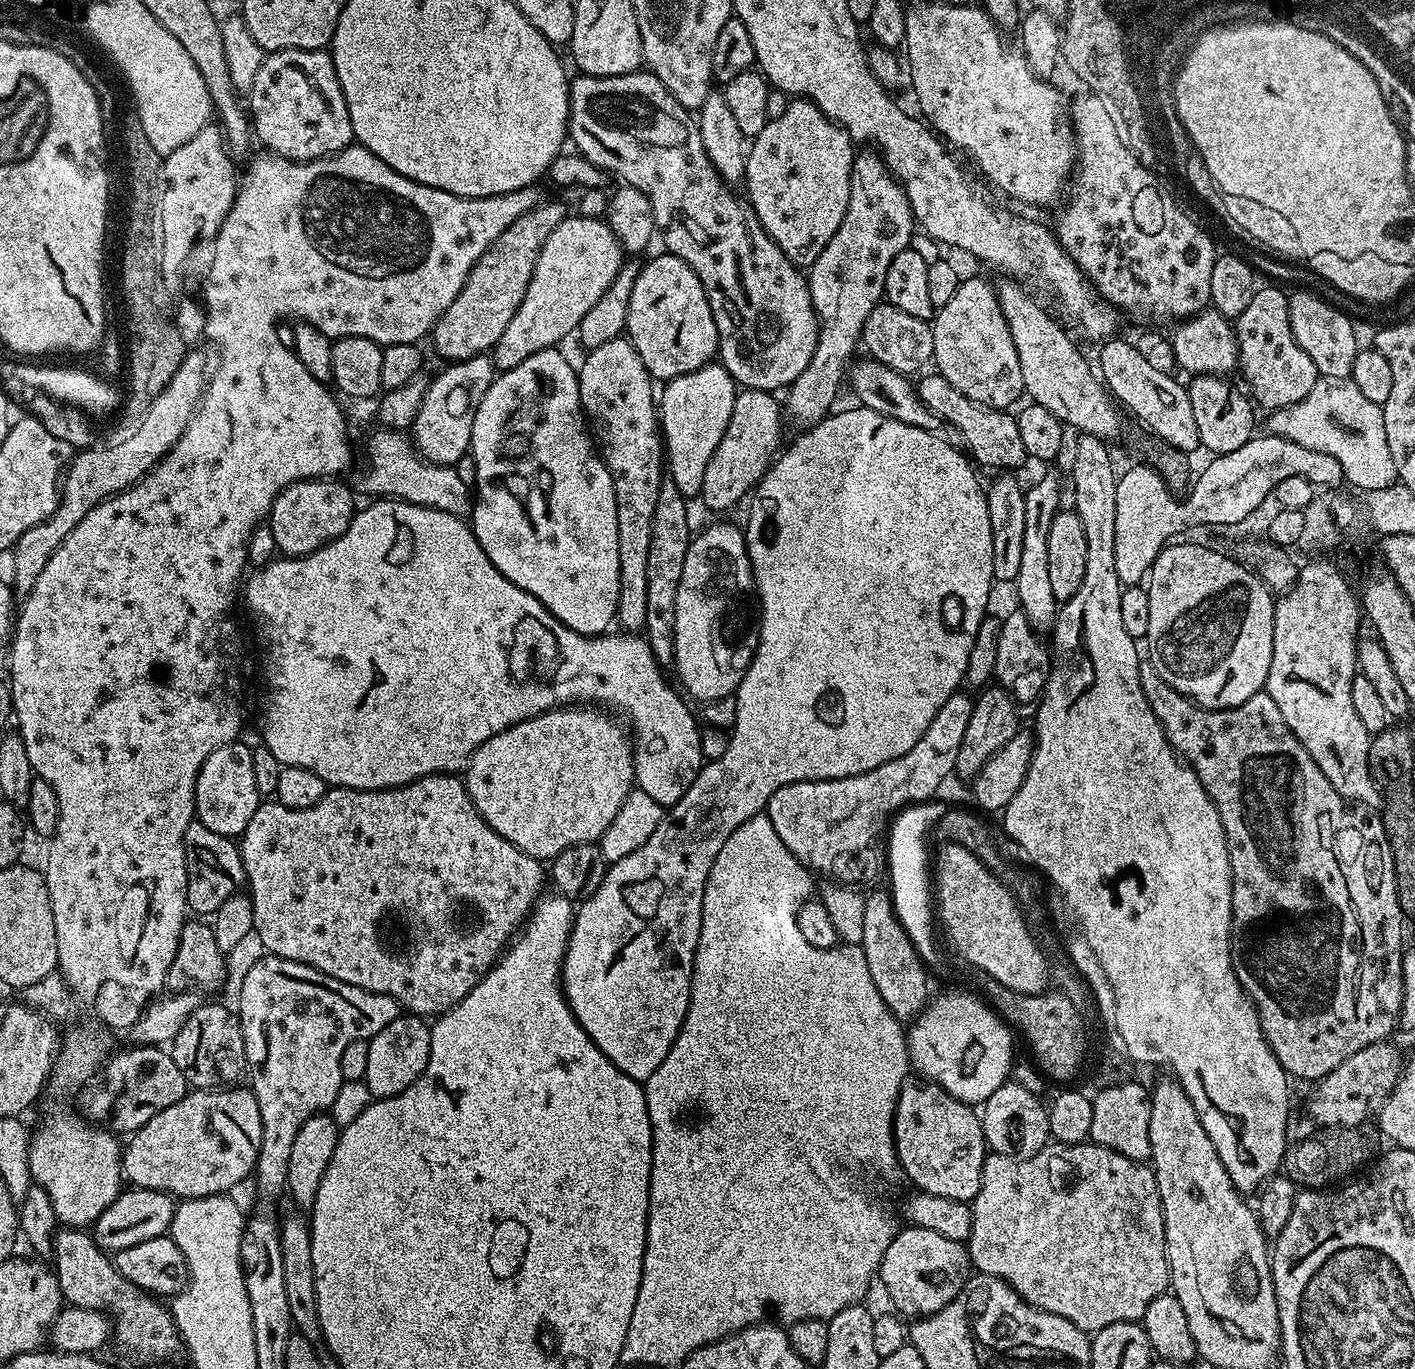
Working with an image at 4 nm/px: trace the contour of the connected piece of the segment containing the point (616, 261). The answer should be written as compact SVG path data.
M569 214L565 220L558 222L557 228L550 233L550 238L544 240L538 262L534 266L534 274L530 278L530 286L526 286L526 298L522 298L522 306L518 306L514 318L510 318L510 326L502 330L502 338L498 338L496 347L491 349L492 362L497 369L500 372L510 370L518 366L518 362L526 362L530 354L538 354L538 350L543 348L555 348L561 343L559 340L566 339L568 335L572 336L590 308L614 282L615 275L625 261L626 253L620 247L619 238L604 220Z

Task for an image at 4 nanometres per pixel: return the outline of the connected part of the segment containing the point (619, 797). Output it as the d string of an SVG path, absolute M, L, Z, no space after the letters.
M565 706L553 708L550 712L543 712L540 716L530 718L526 722L518 722L514 726L502 730L502 734L494 734L494 738L482 742L482 746L478 746L478 750L469 760L468 767L462 776L464 787L468 789L468 796L474 802L480 817L498 835L506 838L506 842L518 846L518 850L530 854L534 859L541 862L551 861L553 856L562 854L562 850L566 850L570 846L597 843L601 834L606 830L606 826L610 826L610 822L614 822L614 814L618 814L618 810L622 810L622 802L626 802L627 796L634 789L636 771L632 761L633 741L626 731L625 725L623 728L619 722L621 723L615 715L596 706Z

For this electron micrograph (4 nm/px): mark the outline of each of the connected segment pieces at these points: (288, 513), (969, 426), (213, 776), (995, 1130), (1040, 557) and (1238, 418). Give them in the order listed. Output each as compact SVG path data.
M340 478L296 480L274 498L274 506L266 523L270 530L274 530L274 542L283 555L309 556L314 550L341 536L346 526L350 526L354 515L354 492L342 481Z
M931 375L919 377L921 380L918 380L918 391L922 402L930 406L930 410L939 420L960 431L960 439L967 455L981 469L984 467L996 468L992 470L1016 470L1012 468L1018 467L1020 463L1025 463L1029 459L1026 454L1026 445L1018 435L1018 422L1011 411L1002 408L983 408L970 398L966 398L962 390L954 390L954 386L950 386L950 382L946 382L944 376Z
M233 742L214 750L206 758L196 779L196 815L214 834L238 838L250 826L254 810L262 803L262 795L254 782L254 769L251 762L253 749L241 742Z
M1009 1080L994 1090L981 1105L980 1125L983 1128L985 1145L996 1153L1005 1152L1019 1157L1032 1156L1049 1141L1048 1109L1041 1097L1031 1094L1016 1081Z
M1044 476L1031 485L1027 485L1024 501L1026 502L1026 527L1022 530L1022 558L1018 562L1018 574L1015 584L1020 599L1020 609L1026 614L1030 626L1037 633L1044 634L1056 622L1058 601L1054 598L1054 589L1050 587L1050 553L1046 541L1050 538L1050 522L1061 511L1060 480L1056 476Z
M1193 375L1189 380L1192 381L1187 381L1186 387L1190 407L1194 410L1194 422L1198 422L1200 448L1208 451L1208 454L1219 454L1238 450L1238 446L1246 446L1246 442L1253 439L1257 431L1255 430L1257 409L1253 401L1243 391L1240 393L1231 384L1231 379L1223 376Z

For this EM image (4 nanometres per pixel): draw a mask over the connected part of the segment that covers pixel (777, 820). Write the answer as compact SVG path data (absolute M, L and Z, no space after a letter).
M957 690L953 696L946 698L942 710L934 714L934 722L902 754L902 758L894 758L890 762L882 762L882 766L874 766L874 770L866 770L866 774L858 774L850 778L837 780L803 780L790 786L782 786L782 790L774 790L770 798L766 815L774 822L774 831L782 838L782 846L798 858L813 873L828 876L829 881L843 886L861 886L872 884L883 877L886 872L886 829L896 813L912 804L922 804L933 799L936 791L944 784L944 779L955 773L958 762L958 746L962 746L962 737L966 734L966 725L970 722L973 697L967 696L964 690Z

